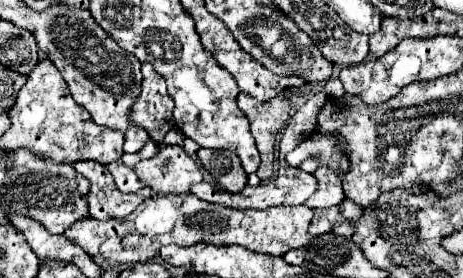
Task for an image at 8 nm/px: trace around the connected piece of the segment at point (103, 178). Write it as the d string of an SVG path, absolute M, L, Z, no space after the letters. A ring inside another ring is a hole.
M81 160L75 162L73 168L81 172L89 182L89 196L85 196L89 204L89 214L97 220L109 220L109 218L123 218L131 214L143 200L151 196L149 188L143 188L135 194L123 194L113 184L113 176L107 170L107 166L95 162L95 160Z

